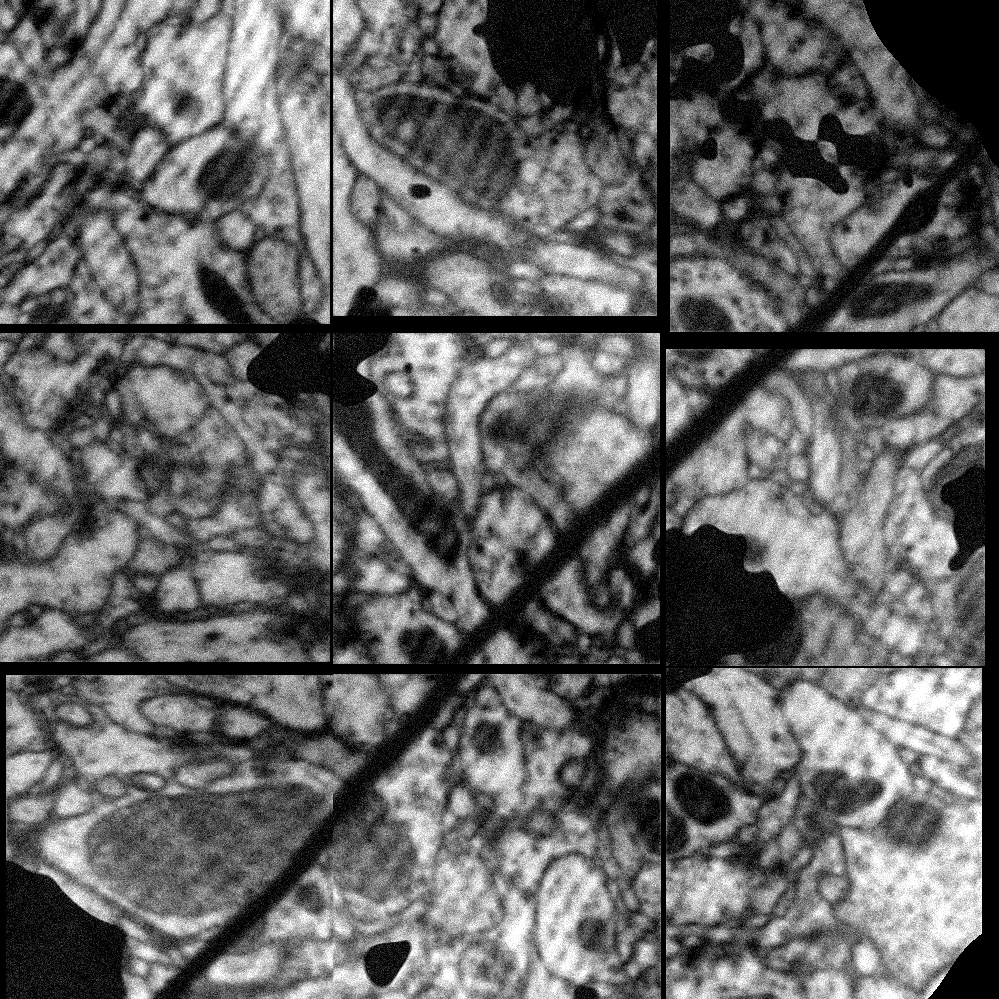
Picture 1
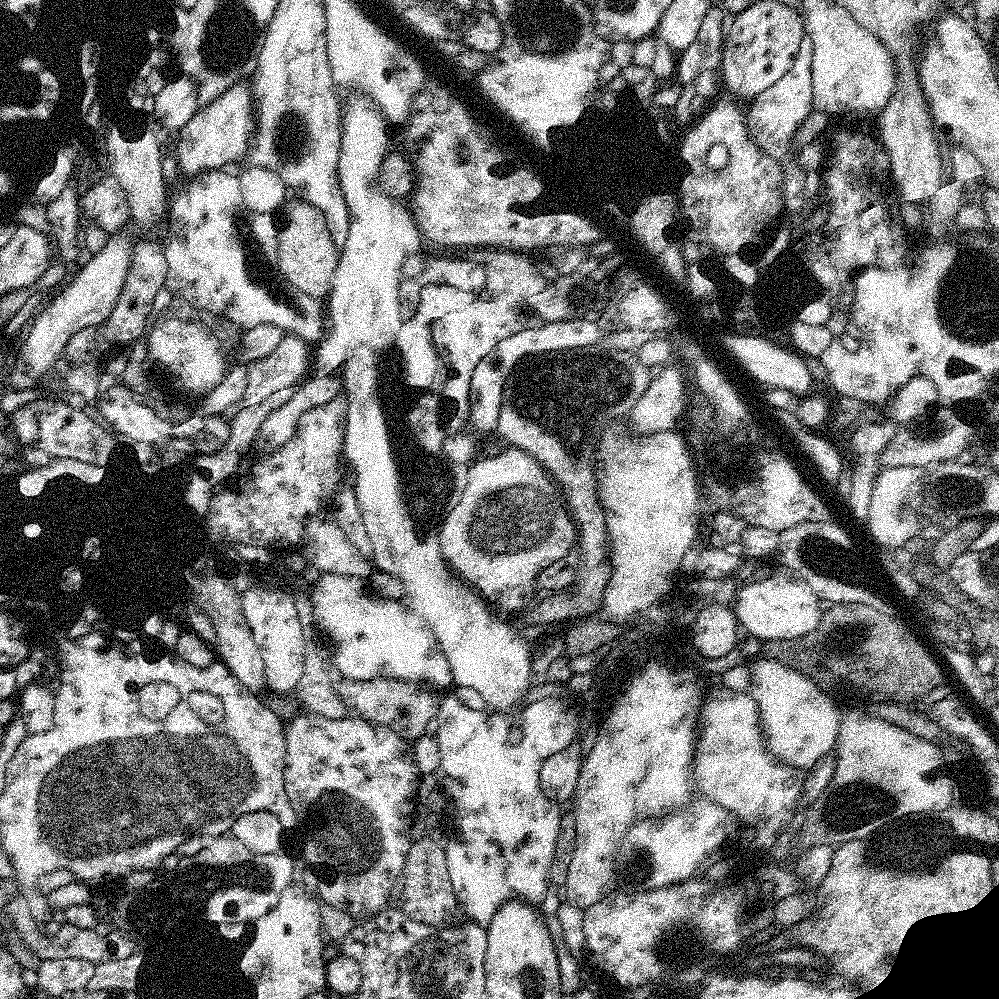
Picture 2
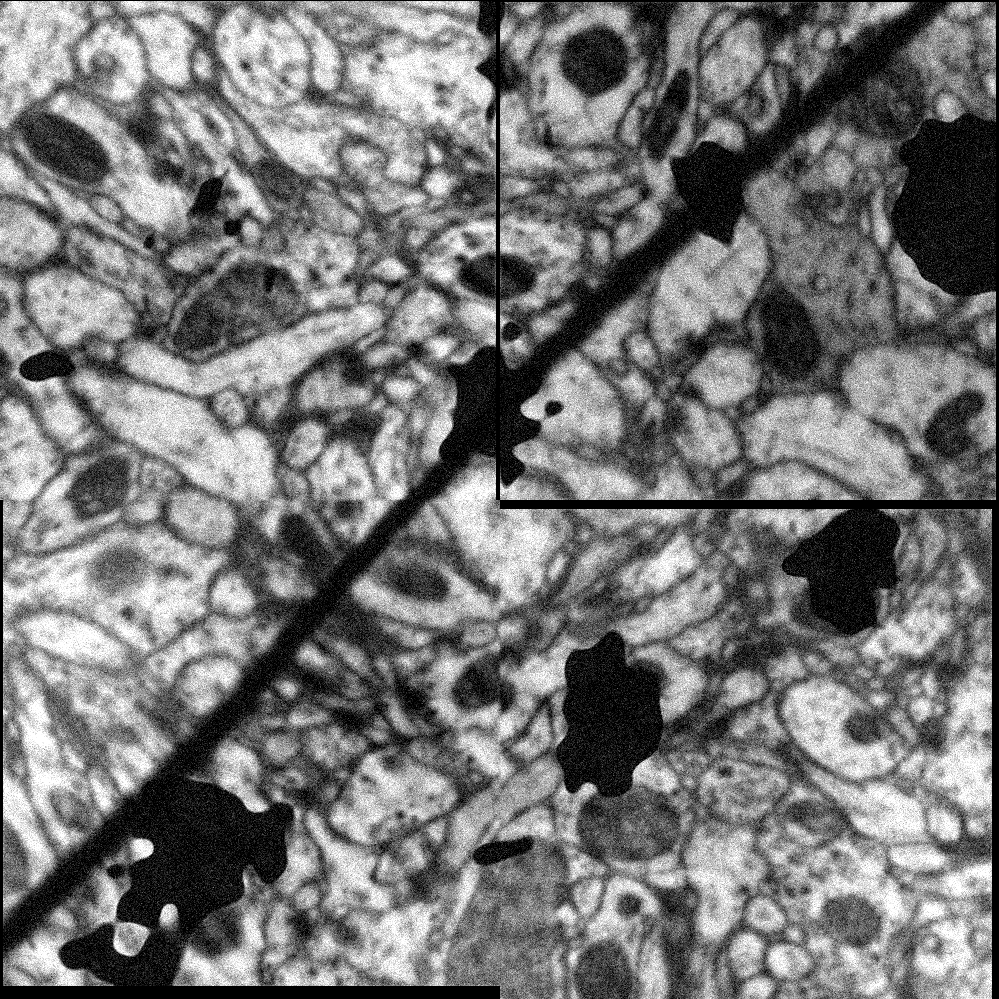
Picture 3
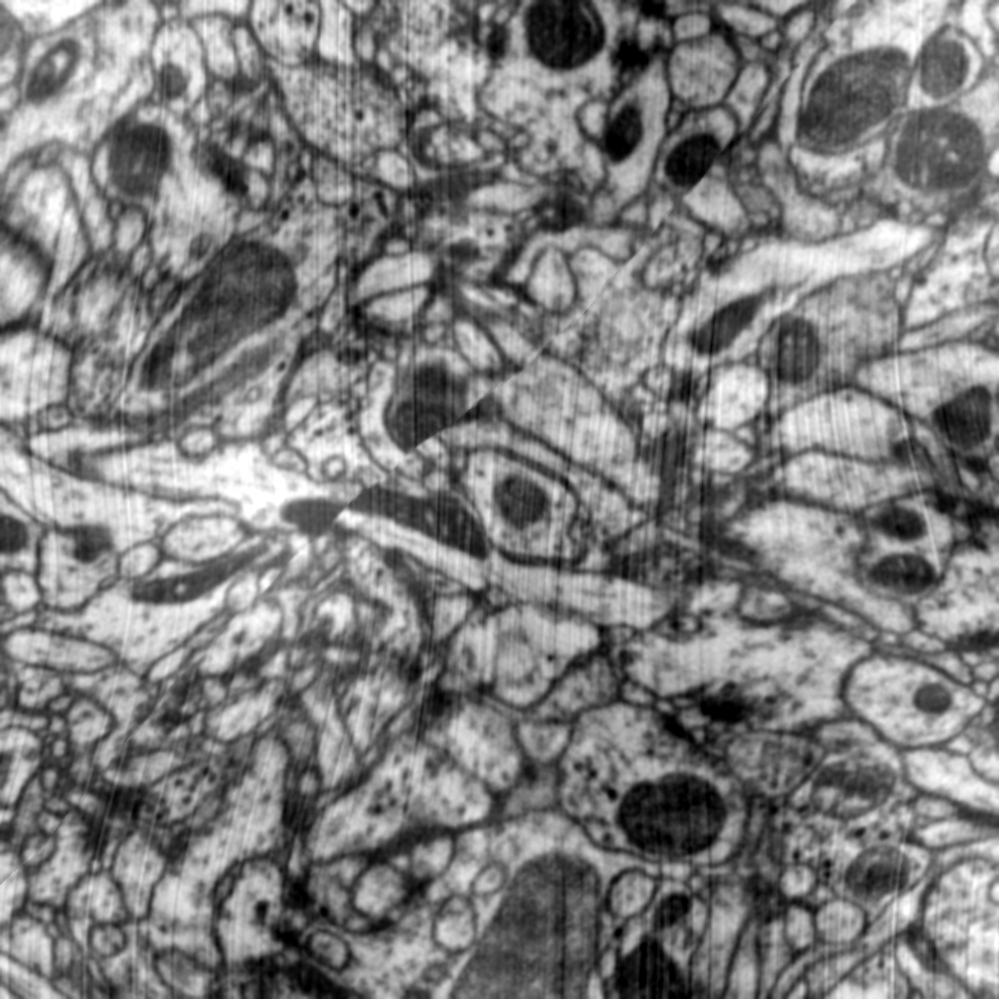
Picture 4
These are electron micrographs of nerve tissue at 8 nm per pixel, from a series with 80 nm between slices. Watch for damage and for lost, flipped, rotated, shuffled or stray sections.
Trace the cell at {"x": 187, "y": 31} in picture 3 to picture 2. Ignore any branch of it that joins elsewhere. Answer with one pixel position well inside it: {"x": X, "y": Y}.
{"x": 682, "y": 23}

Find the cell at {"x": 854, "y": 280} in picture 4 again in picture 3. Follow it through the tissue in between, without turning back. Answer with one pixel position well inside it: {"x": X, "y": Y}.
{"x": 796, "y": 335}

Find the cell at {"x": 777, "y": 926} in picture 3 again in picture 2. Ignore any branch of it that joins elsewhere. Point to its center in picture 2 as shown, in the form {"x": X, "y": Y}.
{"x": 343, "y": 974}

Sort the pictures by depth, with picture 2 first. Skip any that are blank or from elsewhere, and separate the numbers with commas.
2, 4, 1, 3

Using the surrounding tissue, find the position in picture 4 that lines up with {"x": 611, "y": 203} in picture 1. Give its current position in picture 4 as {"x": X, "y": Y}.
{"x": 357, "y": 213}

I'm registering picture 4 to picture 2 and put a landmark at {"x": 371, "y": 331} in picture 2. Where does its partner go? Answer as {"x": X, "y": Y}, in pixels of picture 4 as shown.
{"x": 294, "y": 502}

